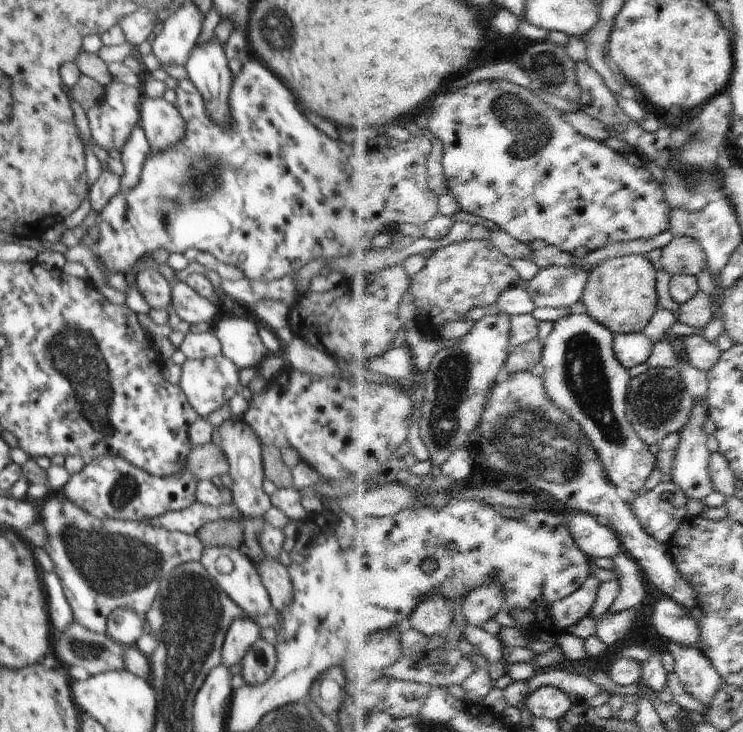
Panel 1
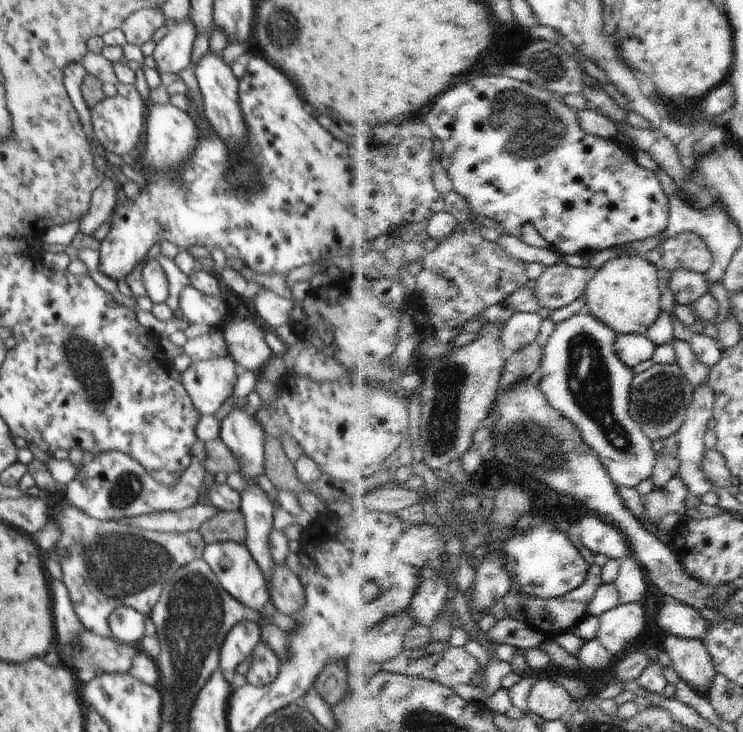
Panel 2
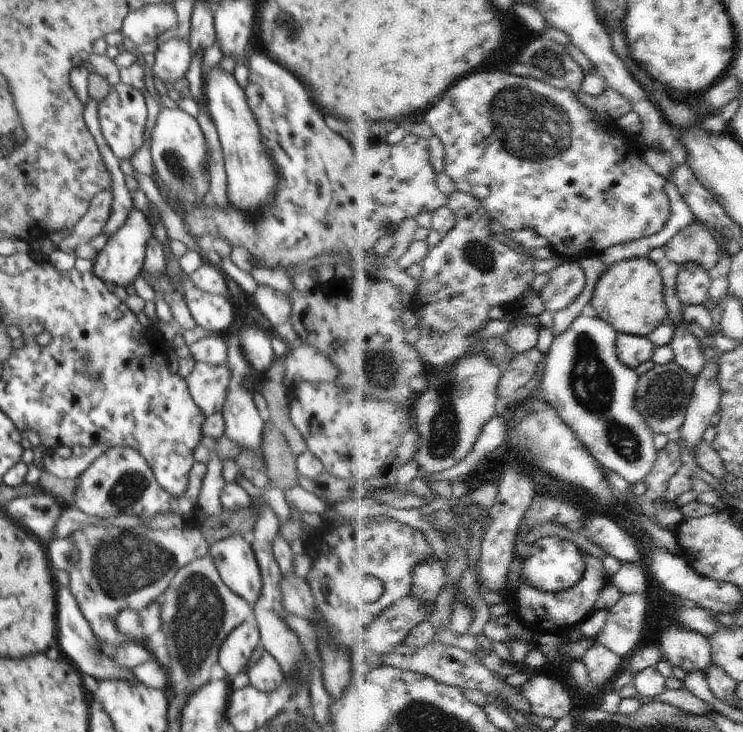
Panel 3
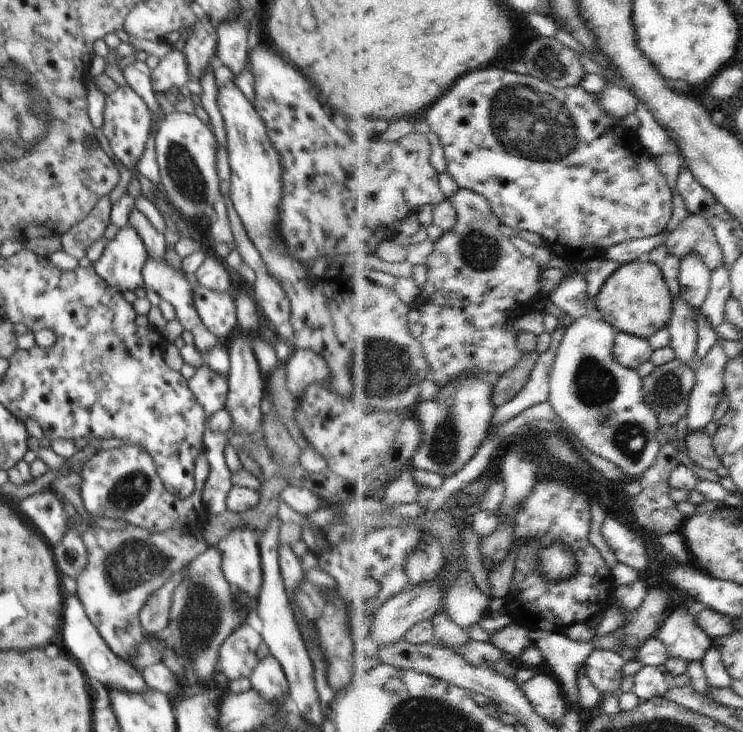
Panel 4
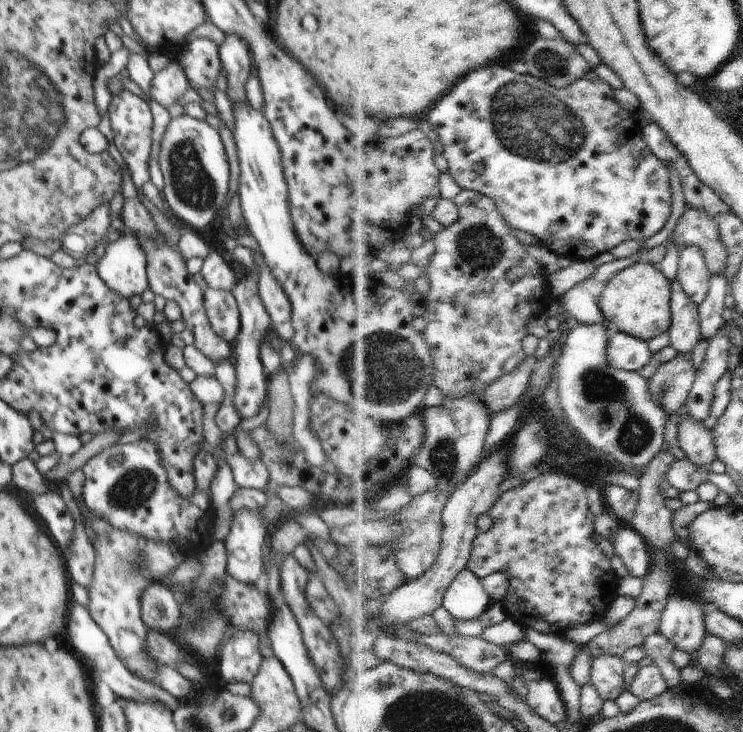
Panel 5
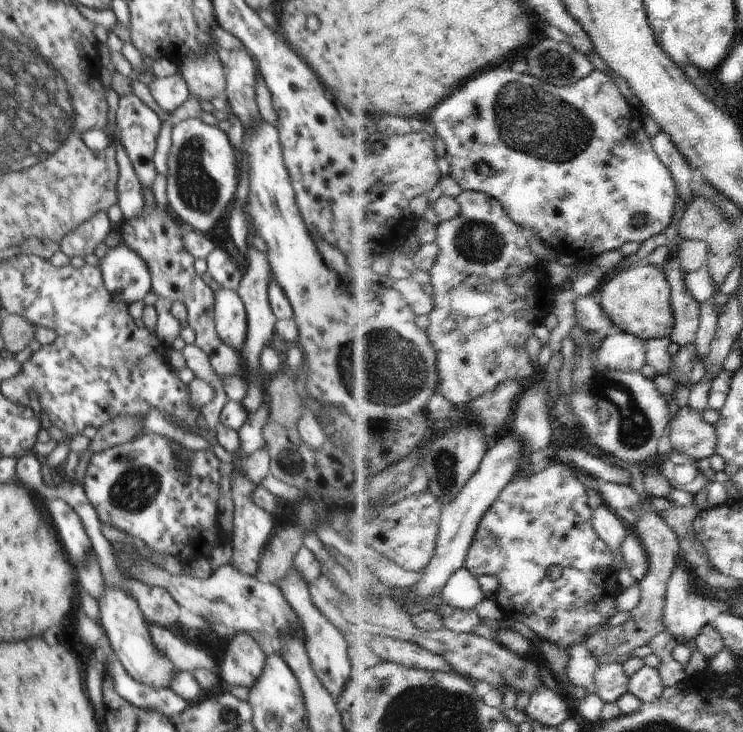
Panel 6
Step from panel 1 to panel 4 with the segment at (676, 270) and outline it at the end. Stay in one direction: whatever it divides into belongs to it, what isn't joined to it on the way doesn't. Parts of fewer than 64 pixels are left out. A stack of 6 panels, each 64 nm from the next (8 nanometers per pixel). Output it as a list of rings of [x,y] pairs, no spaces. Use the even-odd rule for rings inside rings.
[[[692,214],[671,235],[666,246],[670,254],[677,255],[682,261],[695,253],[700,254],[713,272],[726,264],[725,251],[716,230],[708,219],[698,214]]]

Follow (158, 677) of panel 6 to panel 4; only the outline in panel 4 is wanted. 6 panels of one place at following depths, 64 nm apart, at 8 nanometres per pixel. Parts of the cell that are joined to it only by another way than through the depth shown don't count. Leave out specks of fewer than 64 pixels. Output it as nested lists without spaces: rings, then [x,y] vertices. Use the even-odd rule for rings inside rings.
[[[134,525],[110,531],[86,527],[82,543],[90,561],[75,578],[75,596],[112,653],[129,662],[129,656],[147,637],[141,628],[139,613],[150,596],[174,573],[202,555],[208,544],[197,531],[187,533],[179,528],[151,531]]]

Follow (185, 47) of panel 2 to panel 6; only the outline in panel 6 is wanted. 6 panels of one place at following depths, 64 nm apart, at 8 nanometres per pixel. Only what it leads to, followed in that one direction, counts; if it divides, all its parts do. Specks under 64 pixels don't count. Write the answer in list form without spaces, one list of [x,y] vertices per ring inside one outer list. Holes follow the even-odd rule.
[[[179,72],[171,76],[156,77],[154,82],[147,85],[158,106],[168,113],[172,113],[191,96]]]

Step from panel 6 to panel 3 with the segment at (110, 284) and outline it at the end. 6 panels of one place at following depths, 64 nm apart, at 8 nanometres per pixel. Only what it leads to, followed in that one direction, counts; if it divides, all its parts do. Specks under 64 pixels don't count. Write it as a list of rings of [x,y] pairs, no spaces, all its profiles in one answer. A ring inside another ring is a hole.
[[[149,203],[147,212],[133,207],[128,214],[128,219],[120,228],[109,236],[106,246],[98,252],[93,264],[93,274],[104,282],[109,282],[122,287],[133,284],[133,281],[141,274],[145,262],[146,248],[148,242],[153,238],[153,222],[160,214],[153,203]]]

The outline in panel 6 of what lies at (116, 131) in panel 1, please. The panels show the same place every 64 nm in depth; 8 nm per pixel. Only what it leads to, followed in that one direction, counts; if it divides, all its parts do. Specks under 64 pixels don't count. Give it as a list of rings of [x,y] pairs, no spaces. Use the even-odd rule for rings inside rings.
[[[134,94],[121,96],[114,114],[116,128],[120,132],[120,144],[124,146],[128,158],[138,174],[139,181],[144,187],[152,187],[157,176],[157,170],[153,162],[154,153],[156,152],[156,138],[160,134],[162,128],[161,120],[158,115],[152,110],[141,98]]]

